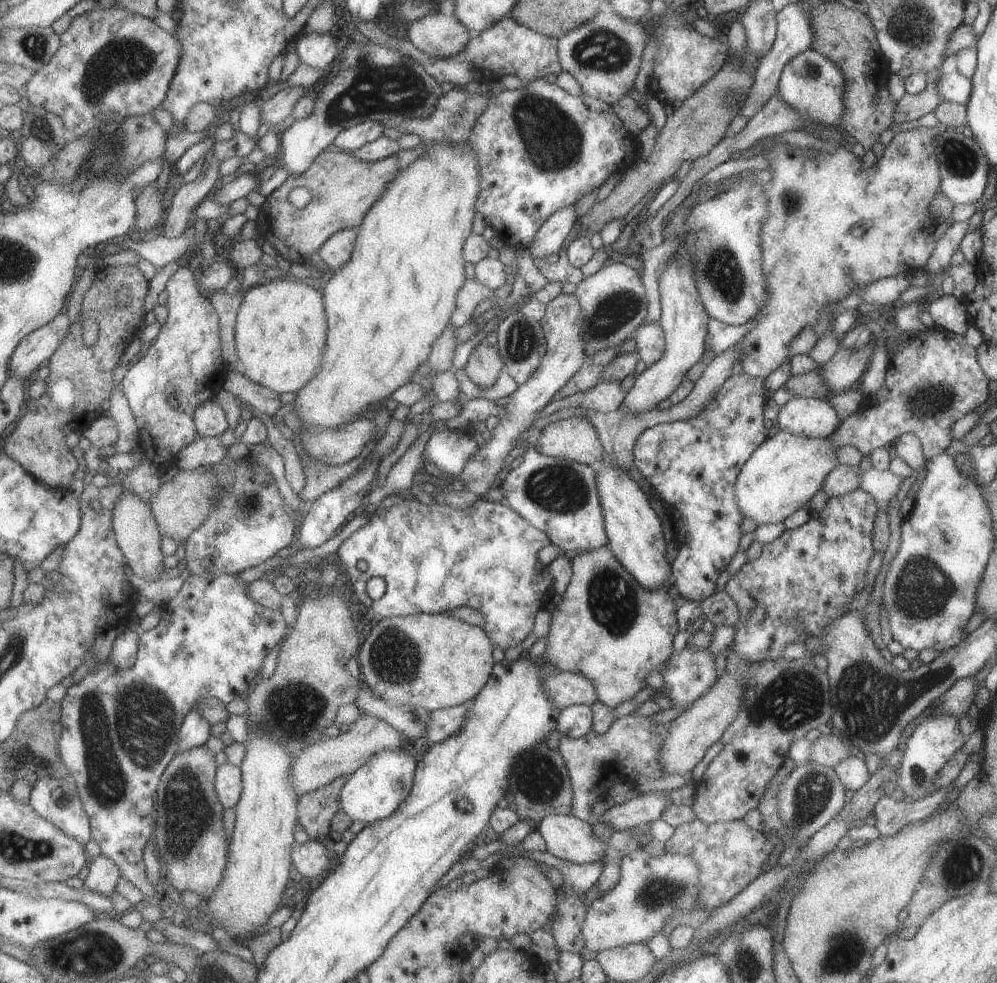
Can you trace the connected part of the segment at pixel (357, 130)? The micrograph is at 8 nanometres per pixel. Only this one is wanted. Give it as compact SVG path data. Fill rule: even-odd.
M368 121L346 129L335 142L335 148L353 153L368 143L374 142L386 134L386 124L382 121Z

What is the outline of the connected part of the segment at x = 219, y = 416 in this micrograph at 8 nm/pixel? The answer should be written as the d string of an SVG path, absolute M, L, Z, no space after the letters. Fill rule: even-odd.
M216 398L206 401L196 410L196 428L201 437L220 437L228 428L230 420L222 406L216 402Z

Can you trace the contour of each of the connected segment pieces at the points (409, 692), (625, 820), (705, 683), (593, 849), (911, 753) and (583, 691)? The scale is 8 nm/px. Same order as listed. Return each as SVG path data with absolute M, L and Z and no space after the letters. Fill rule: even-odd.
M416 613L383 618L373 628L358 654L363 681L378 696L396 706L415 706L429 711L473 703L493 677L495 644L484 627L470 624L450 614Z
M649 791L624 804L613 804L595 822L606 822L615 831L630 831L639 825L646 826L650 821L660 819L665 806L671 803L664 797L666 793Z
M686 646L682 652L673 651L662 672L665 681L662 690L672 699L673 707L686 710L711 689L716 679L719 679L714 660L708 649L704 648L695 651Z
M550 815L538 830L544 836L551 854L576 864L602 859L608 846L594 835L592 824L576 815Z
M927 713L914 729L910 729L903 741L904 756L899 766L898 783L905 796L914 801L926 798L933 792L935 778L952 755L964 746L964 736L959 729L958 719L952 715Z
M564 671L550 675L546 672L544 682L548 694L563 709L574 705L591 706L599 700L597 687L582 673Z

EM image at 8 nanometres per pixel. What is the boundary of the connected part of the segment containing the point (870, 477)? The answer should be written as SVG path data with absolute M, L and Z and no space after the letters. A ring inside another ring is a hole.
M874 467L868 470L861 468L860 487L869 492L881 506L888 504L900 492L903 480L903 476L890 471L879 471Z

